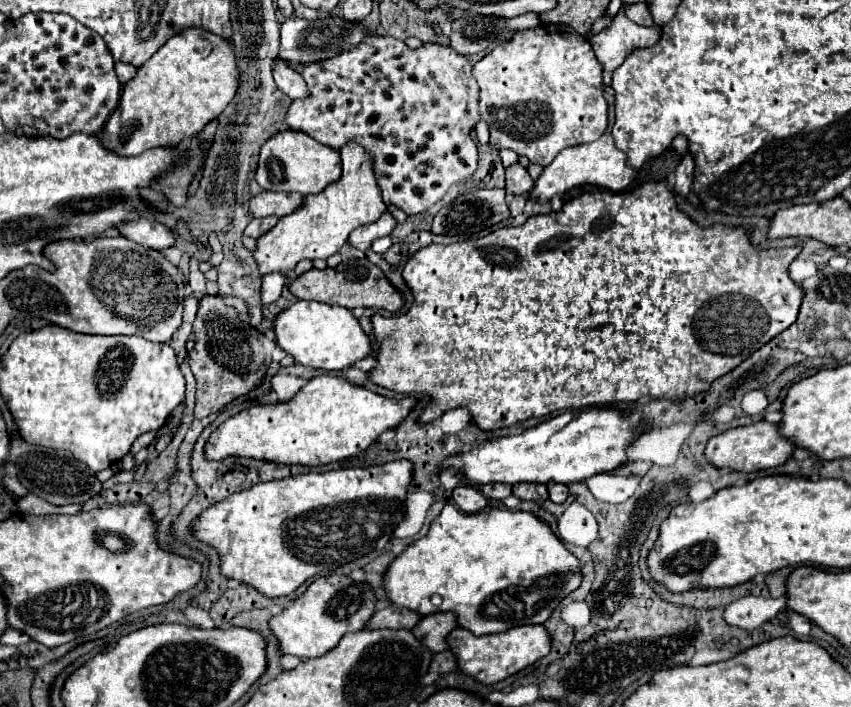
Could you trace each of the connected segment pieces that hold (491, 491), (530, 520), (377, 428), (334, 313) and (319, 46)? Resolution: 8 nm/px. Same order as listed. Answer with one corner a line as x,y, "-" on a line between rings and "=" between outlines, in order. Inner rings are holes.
485,484
481,488
485,498
493,498
493,500
503,500
507,496
511,496
511,486
509,484
=
447,504
433,520
427,536
419,538
397,556
385,574
385,590
395,606
415,610
423,616
433,612
453,612
459,618
459,626
477,636
499,634
525,624
543,624
559,608
561,600
579,586
579,558
569,552
551,526
533,512
493,508
489,512
465,514
451,504
=
317,376
311,382
307,382
289,402
279,402
275,406
251,406
249,410
243,410
231,416
207,440
205,456
209,460
227,458
227,456
247,456
247,458
261,458
269,462
303,464
303,466
323,466
323,464
339,462
359,452
365,452
369,446
373,446
379,440
383,432
397,428
411,414
417,402
419,400
411,396
401,400
379,396
363,386
351,384
343,376
=
299,300
283,310
275,320
277,344
295,358
297,364
325,370
345,370
355,362
373,354
371,338
363,332
359,320
343,306
329,306
325,302
=
327,16
315,22
301,20
301,18
287,18
281,24
281,50
279,58
285,60
293,68
305,68
311,62
321,62
335,58
335,54
341,54
345,50
351,50
359,44
363,44
369,36
375,36
363,22
351,22
337,16

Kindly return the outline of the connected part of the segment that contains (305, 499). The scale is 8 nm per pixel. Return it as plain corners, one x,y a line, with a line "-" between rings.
393,460
381,466
329,470
323,474
297,474
275,482
255,484
211,506
195,522
195,536
211,544
221,556
221,574
241,580
269,598
293,594
305,580
331,574
337,568
383,550
405,514
405,496
413,482
413,462

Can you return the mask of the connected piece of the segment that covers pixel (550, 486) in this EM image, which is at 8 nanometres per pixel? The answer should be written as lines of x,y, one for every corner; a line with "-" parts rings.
547,482
547,490
549,490
549,500
561,504
567,500
569,492
567,492
567,486
565,484
555,484
555,482

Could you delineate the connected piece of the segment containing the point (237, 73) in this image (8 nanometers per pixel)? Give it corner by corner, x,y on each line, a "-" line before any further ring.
187,28
175,34
155,52
155,56
151,56
151,60
147,60
147,64
139,68
137,76
123,86
119,106
105,124
105,146
117,154
135,156
157,146
175,146
181,140
195,136
211,120
215,120
235,98
241,86
241,74
243,70
237,64
235,46
231,40
225,40
213,32
205,32
203,28

